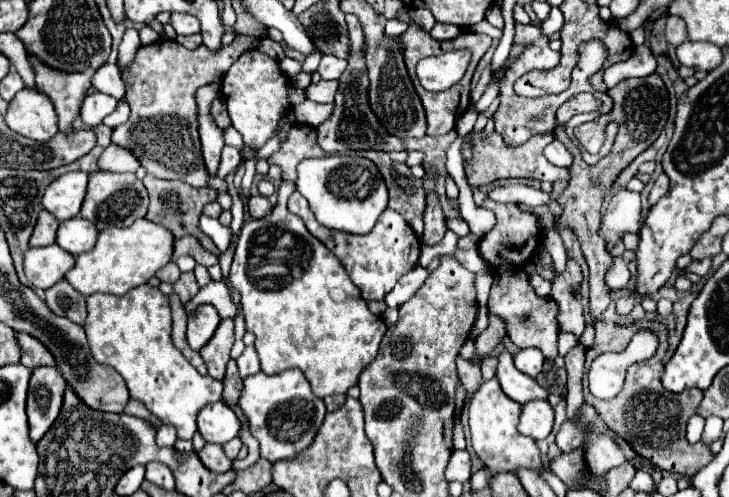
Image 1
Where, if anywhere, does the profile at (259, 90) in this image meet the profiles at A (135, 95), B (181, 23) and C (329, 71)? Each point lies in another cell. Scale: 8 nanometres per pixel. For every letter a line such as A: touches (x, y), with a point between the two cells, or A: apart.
A: touches (236, 59)
B: apart
C: apart

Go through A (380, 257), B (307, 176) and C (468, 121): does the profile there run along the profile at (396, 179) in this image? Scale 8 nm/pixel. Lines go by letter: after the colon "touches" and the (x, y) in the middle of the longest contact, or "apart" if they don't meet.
A: touches (399, 213)
B: touches (379, 173)
C: apart

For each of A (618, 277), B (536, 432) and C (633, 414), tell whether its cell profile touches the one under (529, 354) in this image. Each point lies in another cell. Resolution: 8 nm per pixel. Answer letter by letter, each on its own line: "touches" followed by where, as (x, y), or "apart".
A: apart
B: apart
C: apart

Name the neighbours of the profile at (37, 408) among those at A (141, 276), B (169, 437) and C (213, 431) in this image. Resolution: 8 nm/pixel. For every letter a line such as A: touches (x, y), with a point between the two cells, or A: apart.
A: apart
B: apart
C: apart

